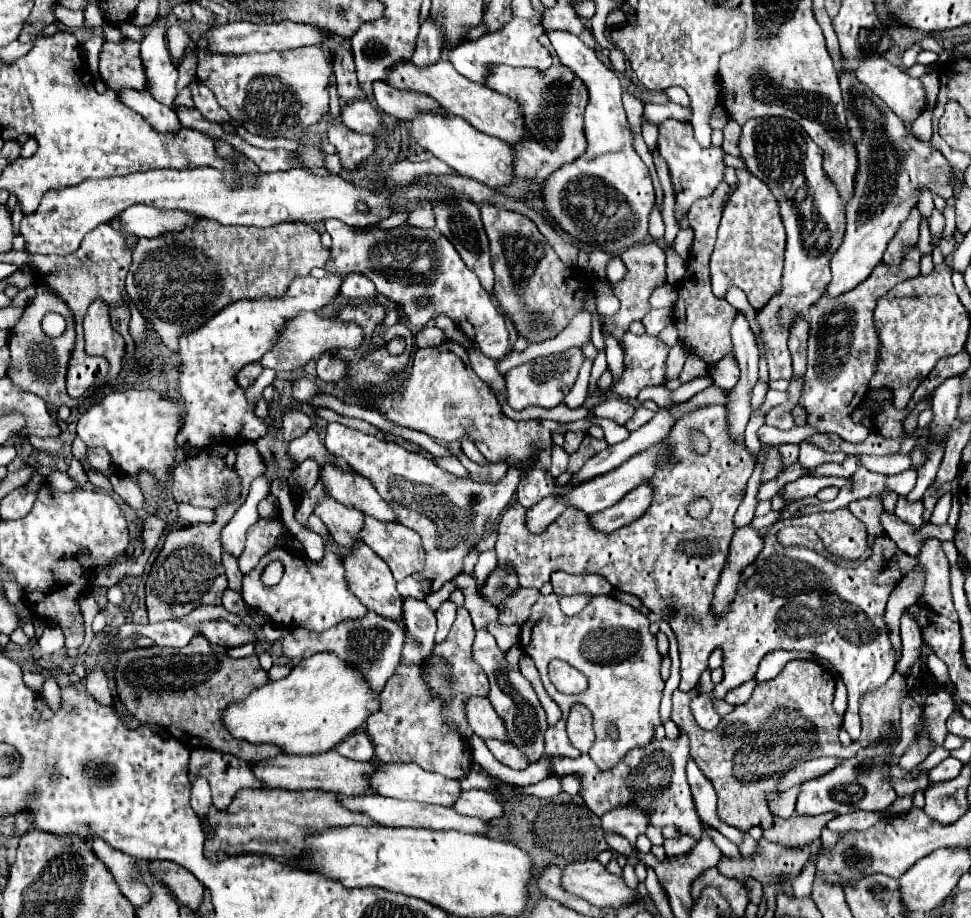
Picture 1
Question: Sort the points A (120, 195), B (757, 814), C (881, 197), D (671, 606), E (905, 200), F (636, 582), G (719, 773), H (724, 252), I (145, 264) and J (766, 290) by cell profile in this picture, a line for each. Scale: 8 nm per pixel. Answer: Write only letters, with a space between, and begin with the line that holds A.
A
B G
C E
D F
H J
I

